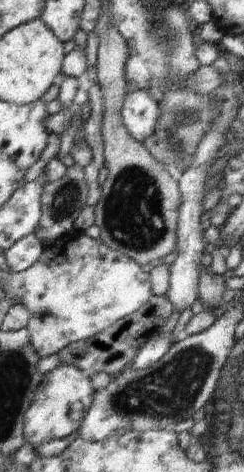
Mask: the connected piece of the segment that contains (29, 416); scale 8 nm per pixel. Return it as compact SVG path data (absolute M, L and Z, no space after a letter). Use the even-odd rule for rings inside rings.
M60 365L53 371L43 375L43 380L38 385L33 396L33 403L26 411L24 423L25 440L32 445L34 451L54 439L63 439L75 435L84 421L86 411L90 409L93 386L89 375L72 365Z

